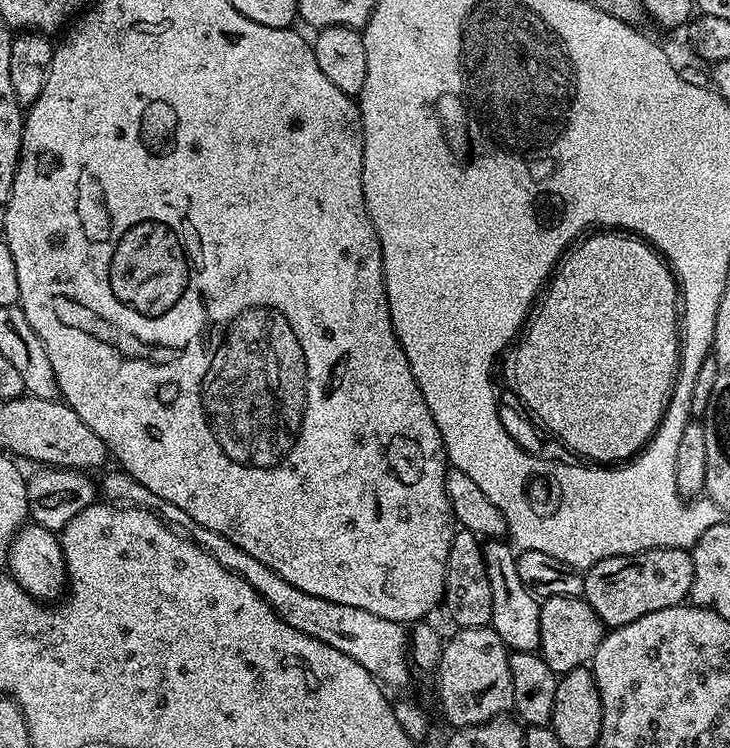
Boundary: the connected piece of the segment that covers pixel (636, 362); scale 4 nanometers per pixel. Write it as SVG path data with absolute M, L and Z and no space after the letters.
M600 230L597 233L597 236L588 234L573 243L557 260L538 303L528 313L518 339L503 353L502 364L504 360L504 380L509 390L521 400L519 403L541 425L544 423L570 451L577 452L580 455L577 457L588 462L624 462L635 456L652 439L664 411L668 409L668 398L672 395L678 367L678 285L660 253L643 239L616 230Z

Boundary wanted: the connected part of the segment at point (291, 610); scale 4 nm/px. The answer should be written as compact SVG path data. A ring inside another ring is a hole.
M115 470L104 480L102 492L109 501L119 502L124 506L135 506L149 510L158 509L159 515L163 517L169 525L175 526L180 530L188 530L191 539L195 540L200 547L205 548L214 559L222 562L231 572L236 572L258 594L273 608L282 622L294 626L294 630L302 630L310 634L310 638L318 638L326 642L326 646L334 646L342 650L350 658L354 658L372 676L380 681L381 685L389 689L400 688L408 680L408 664L410 668L410 636L406 631L405 625L398 622L390 622L386 618L378 618L378 614L370 614L370 610L358 610L358 606L342 606L342 602L330 602L326 598L318 598L314 594L306 594L306 590L298 590L298 586L290 586L286 578L282 578L270 566L258 562L254 554L246 554L230 538L218 534L214 530L206 530L202 526L192 523L190 514L186 510L178 510L178 506L165 504L153 494L146 490L133 476L129 476L123 470ZM177 524L177 525L176 525ZM389 684L389 685L388 685Z

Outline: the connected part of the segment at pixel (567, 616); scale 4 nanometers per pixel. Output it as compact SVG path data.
M550 596L540 605L540 646L539 655L558 674L583 668L591 661L592 655L604 641L604 623L594 614L588 601L578 596Z

